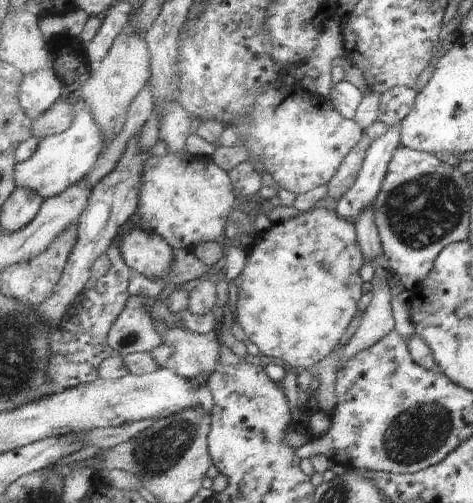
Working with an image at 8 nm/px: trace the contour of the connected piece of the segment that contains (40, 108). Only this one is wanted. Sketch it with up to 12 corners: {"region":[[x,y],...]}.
{"region":[[51,66],[23,77],[19,98],[35,120],[61,98]]}

